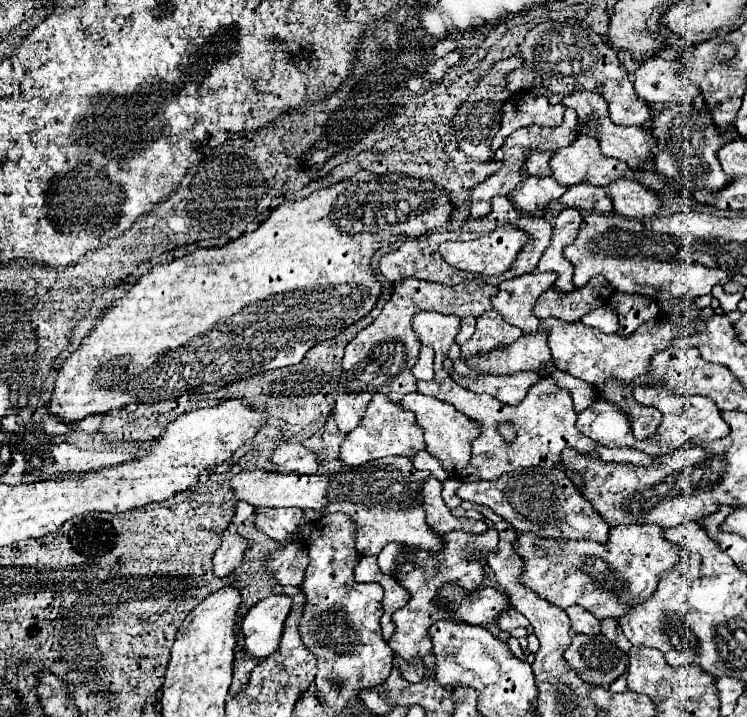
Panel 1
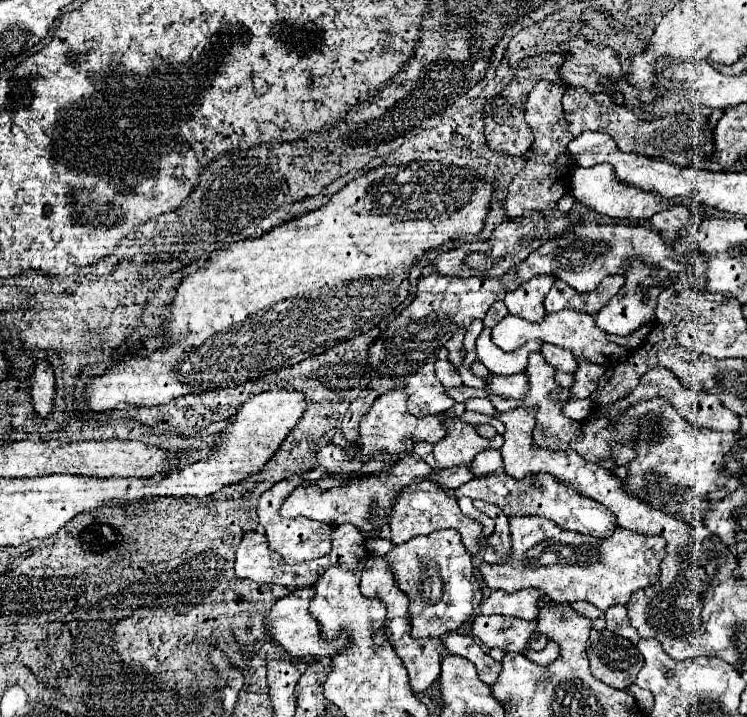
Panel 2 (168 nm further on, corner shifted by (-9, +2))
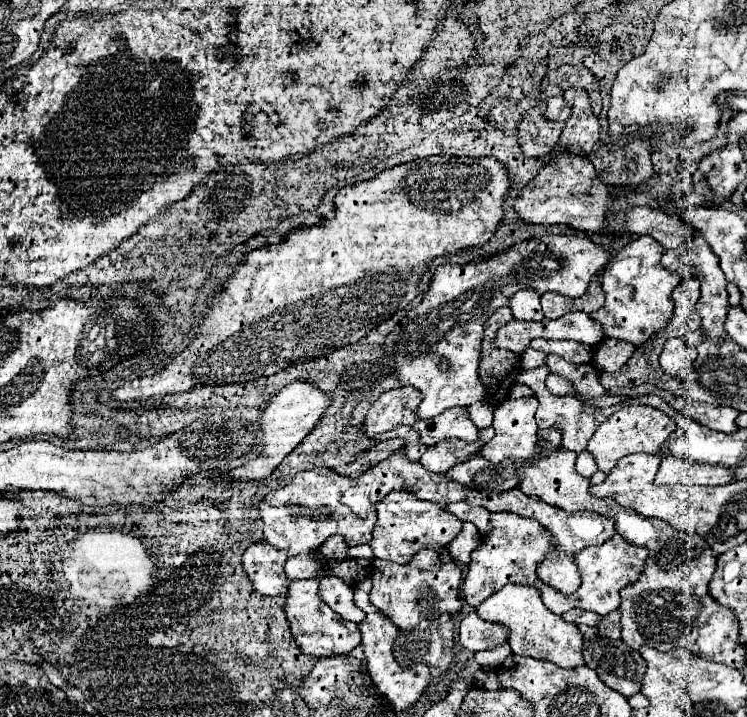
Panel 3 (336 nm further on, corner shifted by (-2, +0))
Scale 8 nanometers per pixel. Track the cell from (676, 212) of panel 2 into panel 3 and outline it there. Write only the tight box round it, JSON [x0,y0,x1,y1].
[662,233,728,341]

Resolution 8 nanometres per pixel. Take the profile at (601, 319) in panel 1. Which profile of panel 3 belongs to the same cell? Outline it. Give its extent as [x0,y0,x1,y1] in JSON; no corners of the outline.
[590,235,680,347]

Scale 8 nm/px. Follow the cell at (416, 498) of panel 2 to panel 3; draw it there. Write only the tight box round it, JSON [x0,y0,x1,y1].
[372,491,462,563]

